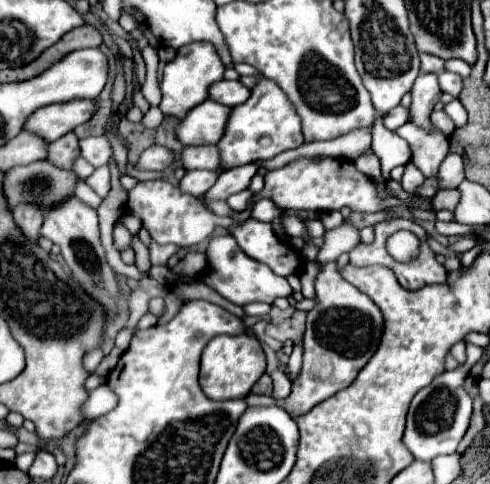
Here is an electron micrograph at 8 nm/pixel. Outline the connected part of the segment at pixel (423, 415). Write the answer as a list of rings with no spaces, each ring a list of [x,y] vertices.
[[[463,363],[455,371],[445,371],[443,375],[435,377],[431,385],[423,387],[413,397],[411,407],[409,407],[409,415],[407,415],[403,443],[417,461],[431,461],[437,455],[455,453],[459,441],[463,439],[467,425],[469,425],[471,409],[473,409],[473,401],[463,389],[463,381],[467,377],[469,367],[471,365]]]

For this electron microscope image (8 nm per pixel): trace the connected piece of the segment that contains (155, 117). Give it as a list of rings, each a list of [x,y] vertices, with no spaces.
[[[150,107],[148,112],[144,114],[141,123],[147,128],[154,129],[160,125],[163,118],[164,115],[162,114],[159,107]]]

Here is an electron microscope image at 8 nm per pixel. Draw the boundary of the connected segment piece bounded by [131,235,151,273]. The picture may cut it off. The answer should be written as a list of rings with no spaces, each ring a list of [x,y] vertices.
[[[133,235],[131,247],[133,247],[133,251],[135,251],[135,265],[139,267],[139,271],[147,273],[149,267],[151,267],[151,263],[149,263],[149,251],[147,251],[147,247],[141,243],[139,235]]]

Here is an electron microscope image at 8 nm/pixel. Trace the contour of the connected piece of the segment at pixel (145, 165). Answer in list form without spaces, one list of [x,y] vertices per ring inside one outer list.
[[[151,145],[145,149],[137,161],[139,171],[163,171],[173,163],[173,153],[161,145]]]

